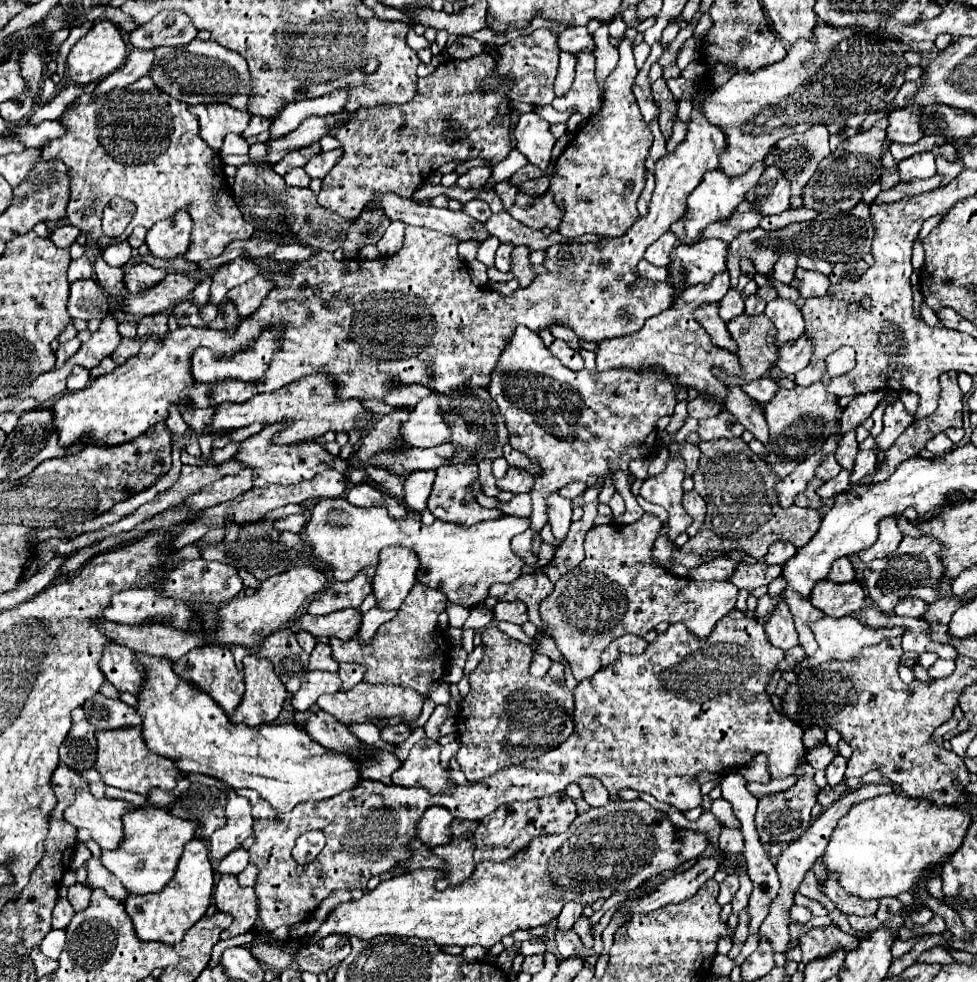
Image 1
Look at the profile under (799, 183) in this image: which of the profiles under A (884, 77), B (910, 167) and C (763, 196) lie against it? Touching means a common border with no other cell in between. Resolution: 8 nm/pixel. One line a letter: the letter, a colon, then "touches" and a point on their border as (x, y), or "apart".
A: touches (789, 135)
B: apart
C: touches (787, 182)

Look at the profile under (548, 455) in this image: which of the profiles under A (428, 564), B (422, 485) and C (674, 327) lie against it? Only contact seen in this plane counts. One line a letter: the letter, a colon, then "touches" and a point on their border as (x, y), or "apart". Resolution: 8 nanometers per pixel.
A: touches (512, 546)
B: apart
C: touches (623, 367)

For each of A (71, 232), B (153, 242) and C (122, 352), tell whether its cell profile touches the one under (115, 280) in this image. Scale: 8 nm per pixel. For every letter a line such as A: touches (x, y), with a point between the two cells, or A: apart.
A: apart
B: apart
C: apart

